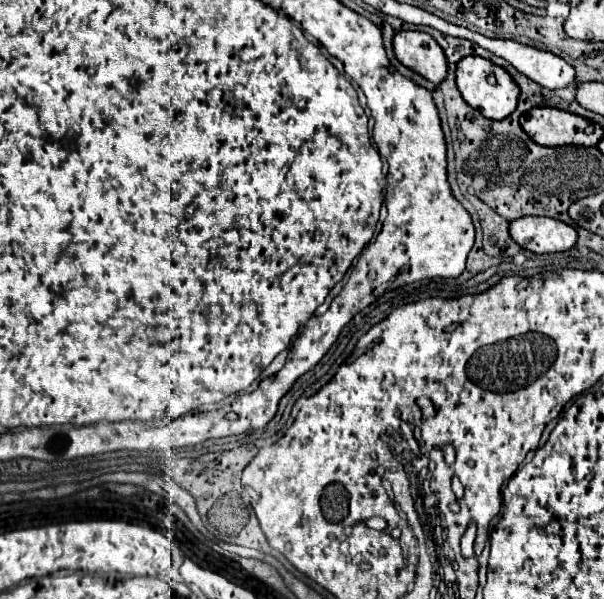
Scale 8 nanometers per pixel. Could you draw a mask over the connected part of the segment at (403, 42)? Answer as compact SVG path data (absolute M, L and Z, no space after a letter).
M397 31L393 39L397 59L413 69L415 73L423 75L431 83L439 85L447 77L447 57L437 41L419 31Z

